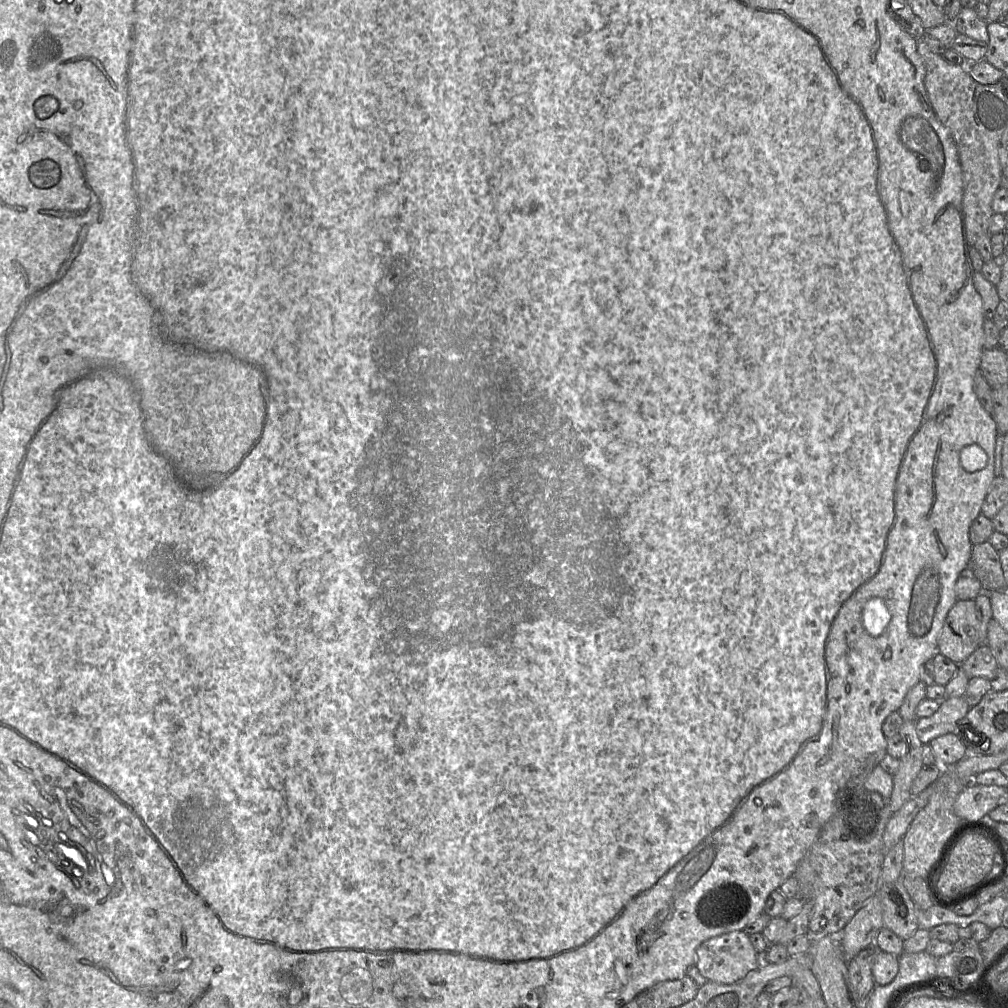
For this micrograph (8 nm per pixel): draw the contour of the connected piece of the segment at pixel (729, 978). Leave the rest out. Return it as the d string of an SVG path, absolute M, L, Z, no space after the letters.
M744 931L710 938L696 952L694 966L706 981L718 984L737 983L762 964Z

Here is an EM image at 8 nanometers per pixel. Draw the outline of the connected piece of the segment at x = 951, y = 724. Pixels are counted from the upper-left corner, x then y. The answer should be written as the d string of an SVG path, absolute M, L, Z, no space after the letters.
M945 697L933 715L915 721L920 741L929 744L939 736L954 733L956 724L967 715L970 708L964 697Z

